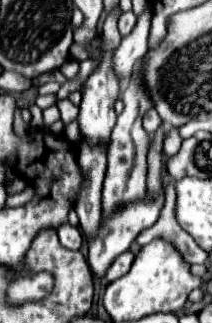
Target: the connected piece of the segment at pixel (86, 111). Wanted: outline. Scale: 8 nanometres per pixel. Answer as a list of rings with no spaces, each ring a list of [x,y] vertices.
[[[111,52],[103,54],[101,66],[87,78],[81,112],[79,112],[79,130],[83,140],[89,146],[109,144],[111,130],[115,126],[113,104],[119,98],[119,80],[111,68]]]

